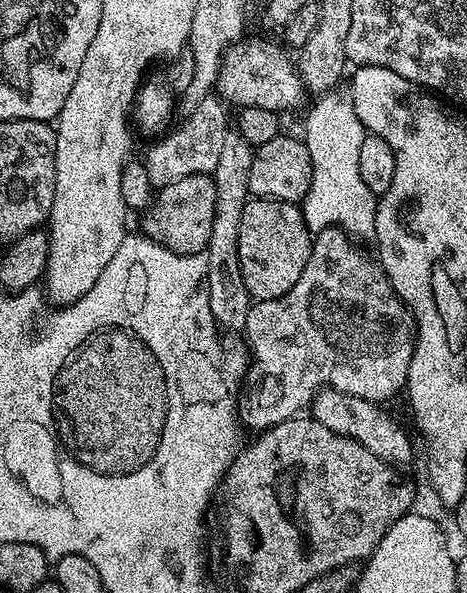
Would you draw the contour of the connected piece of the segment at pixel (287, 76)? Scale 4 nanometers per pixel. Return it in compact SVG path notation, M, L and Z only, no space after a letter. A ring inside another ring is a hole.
M241 39L224 52L215 92L229 106L262 107L279 114L283 114L284 109L298 108L306 98L306 90L299 68L294 64L293 58L292 61L288 58L289 50L283 44L275 45L272 41L248 40Z

